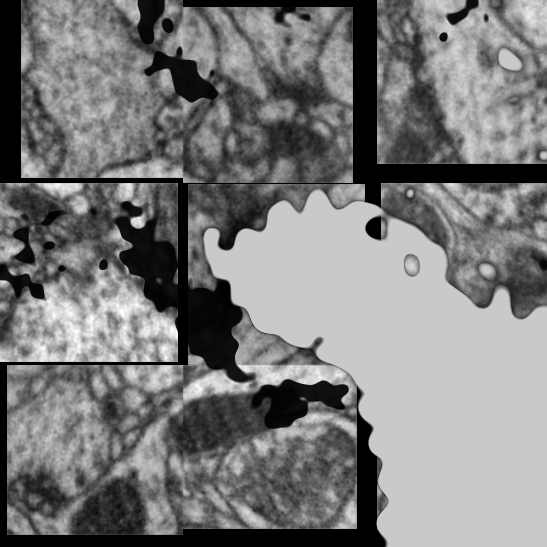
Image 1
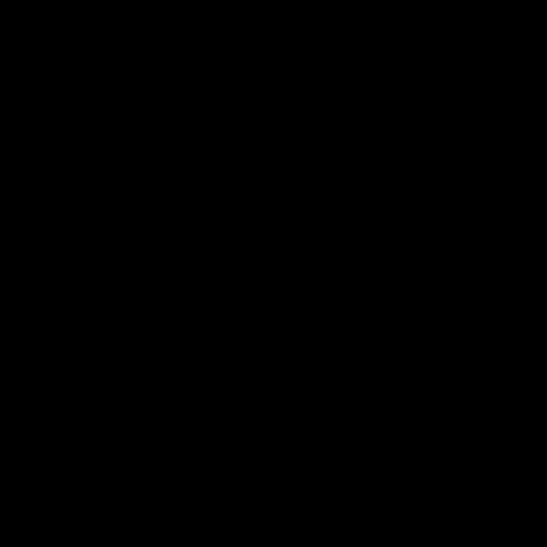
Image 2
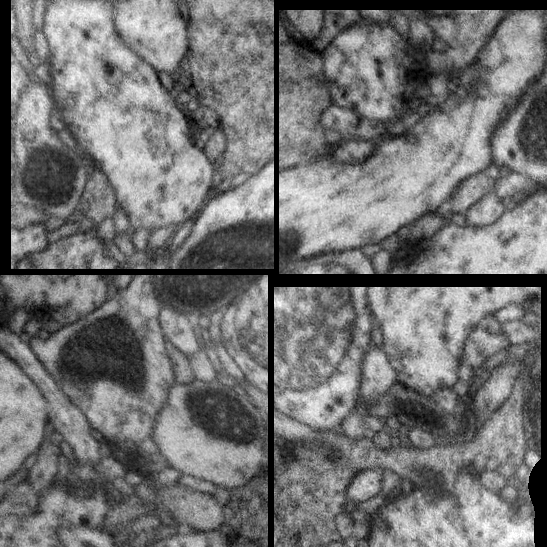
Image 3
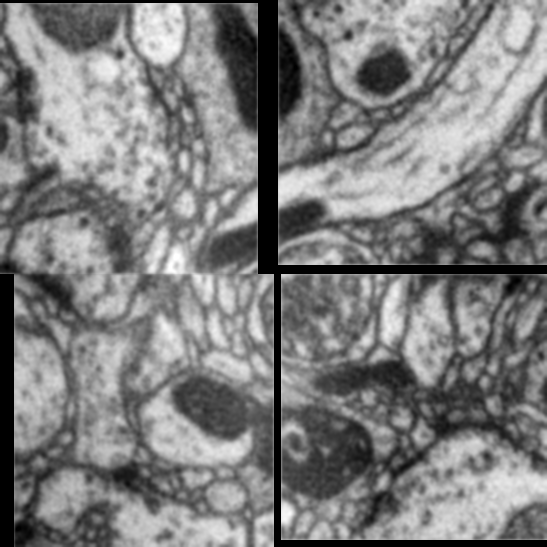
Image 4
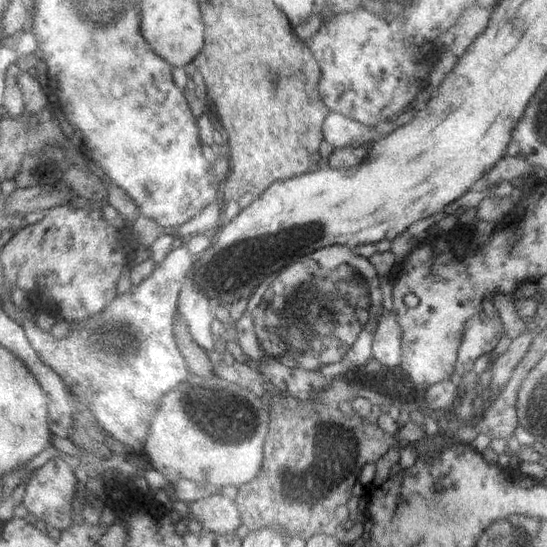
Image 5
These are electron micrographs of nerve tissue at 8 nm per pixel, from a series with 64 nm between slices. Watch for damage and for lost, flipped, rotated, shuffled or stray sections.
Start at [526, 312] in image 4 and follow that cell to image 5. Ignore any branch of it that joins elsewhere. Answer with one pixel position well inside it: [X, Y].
[504, 366]

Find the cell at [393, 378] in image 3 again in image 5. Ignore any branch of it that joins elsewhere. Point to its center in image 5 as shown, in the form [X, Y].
[388, 336]

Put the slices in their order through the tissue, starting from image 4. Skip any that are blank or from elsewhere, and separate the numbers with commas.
4, 5, 1, 3

